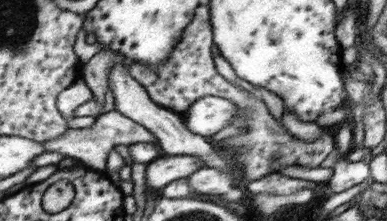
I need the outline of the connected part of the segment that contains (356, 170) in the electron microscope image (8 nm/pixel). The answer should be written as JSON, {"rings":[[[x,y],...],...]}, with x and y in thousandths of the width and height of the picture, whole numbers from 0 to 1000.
{"rings":[[[860,665],[855,692],[845,697],[840,715],[827,733],[824,756],[855,760],[855,805],[842,842],[850,846],[858,878],[871,869],[886,869],[917,833],[938,824],[956,801],[951,747],[938,729],[897,733],[891,701],[871,697],[871,679]]]}

